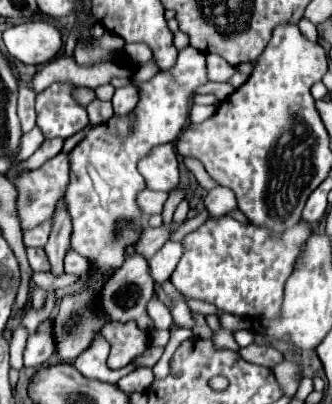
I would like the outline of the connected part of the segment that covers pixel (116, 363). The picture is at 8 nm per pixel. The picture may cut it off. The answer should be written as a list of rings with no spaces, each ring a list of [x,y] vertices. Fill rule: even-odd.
[[[136,321],[104,323],[98,335],[110,343],[110,355],[108,355],[110,369],[120,369],[128,365],[132,359],[140,357],[148,349],[148,341],[150,341],[148,333],[142,331],[136,325]]]

